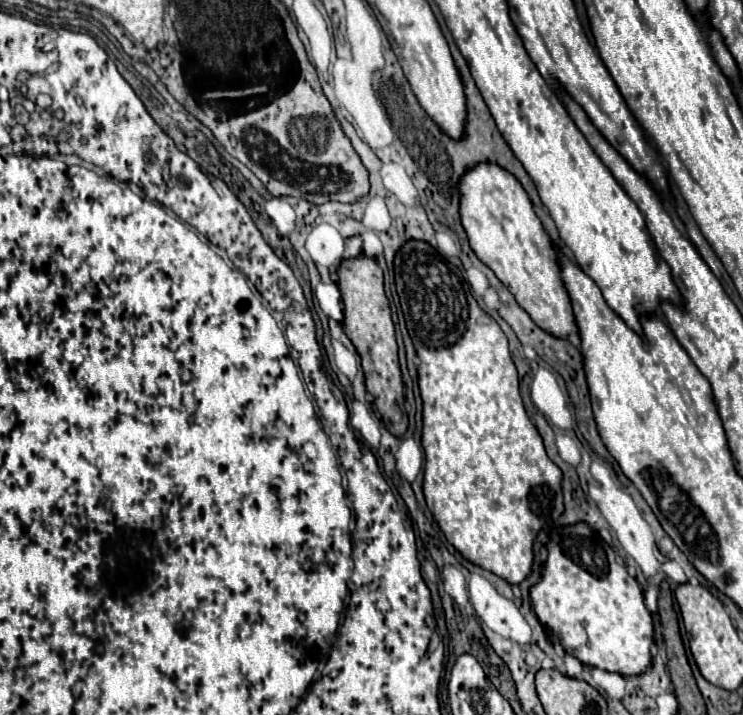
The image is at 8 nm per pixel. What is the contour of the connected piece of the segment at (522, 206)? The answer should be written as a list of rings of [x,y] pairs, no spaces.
[[[479,163],[479,167],[471,167],[471,171],[465,171],[463,179],[459,179],[459,217],[475,255],[499,277],[499,281],[515,295],[517,303],[531,315],[531,319],[541,329],[557,337],[577,333],[571,301],[561,281],[561,269],[557,265],[553,241],[539,217],[535,215],[525,189],[509,171],[495,163]]]

